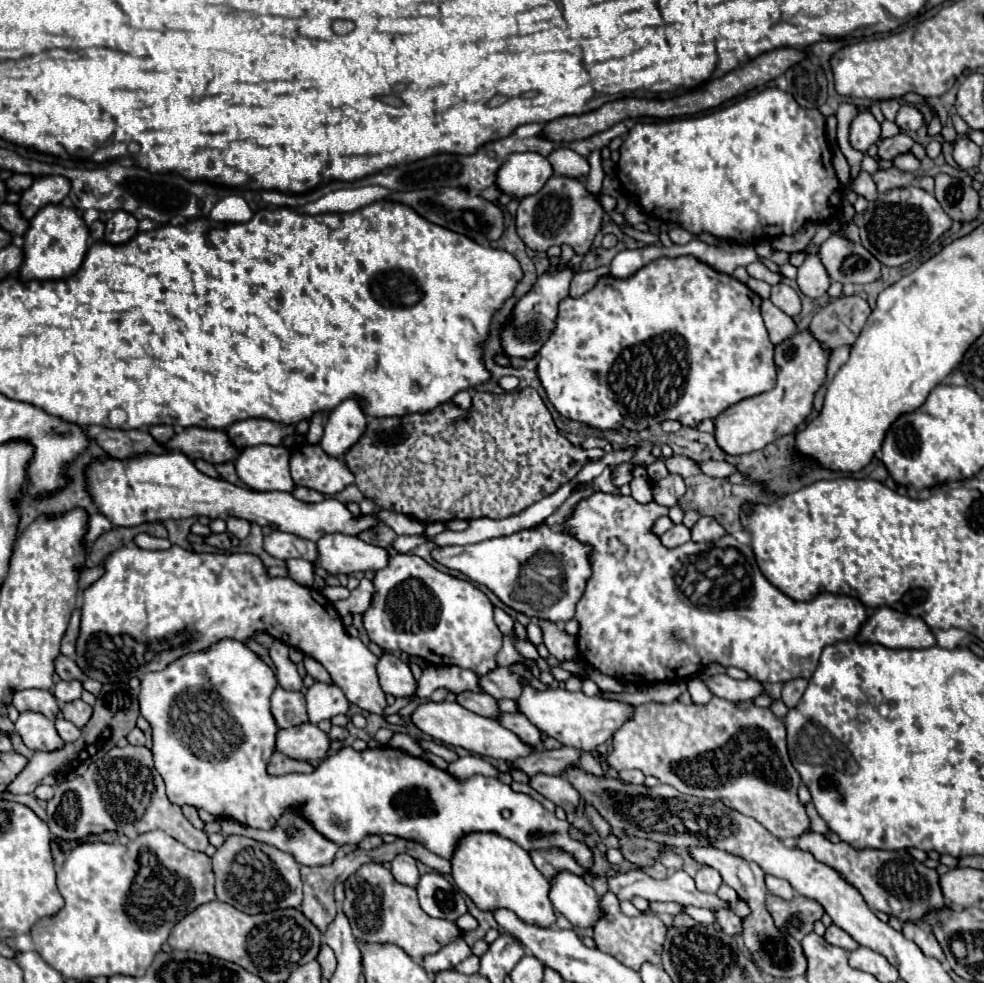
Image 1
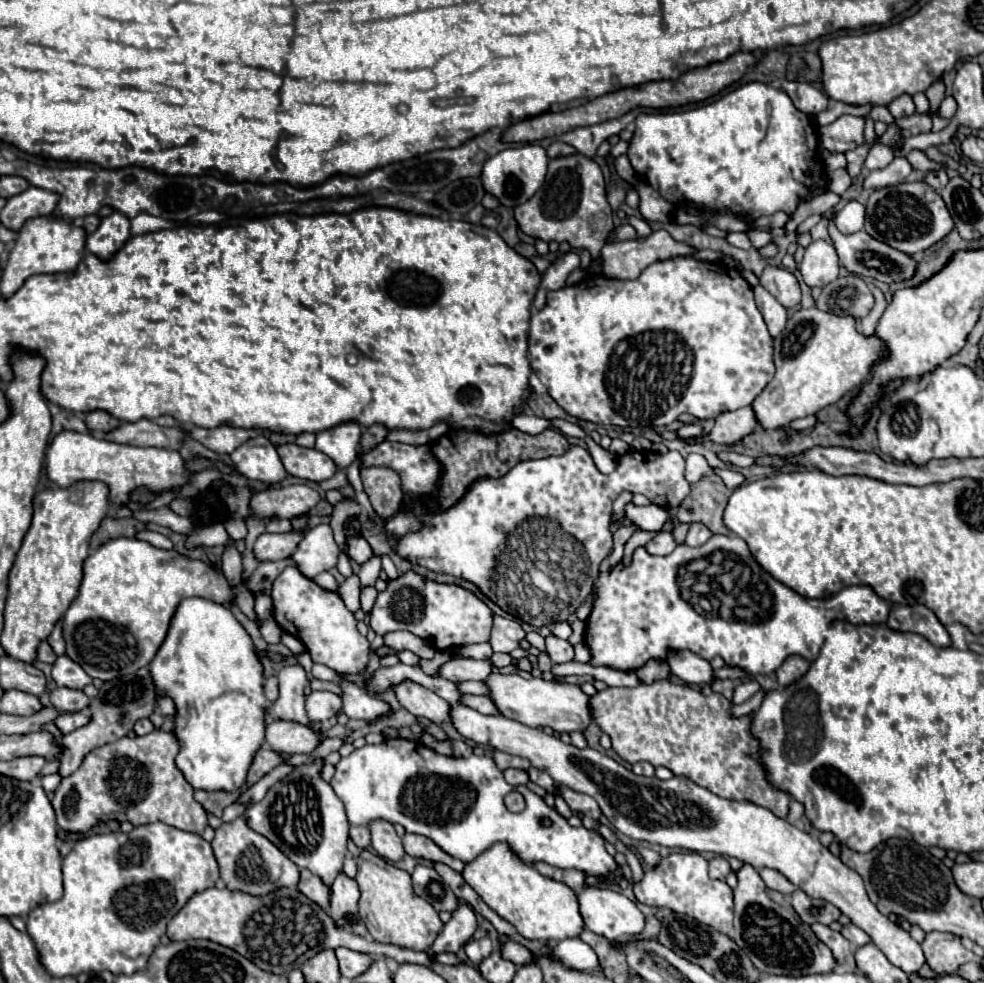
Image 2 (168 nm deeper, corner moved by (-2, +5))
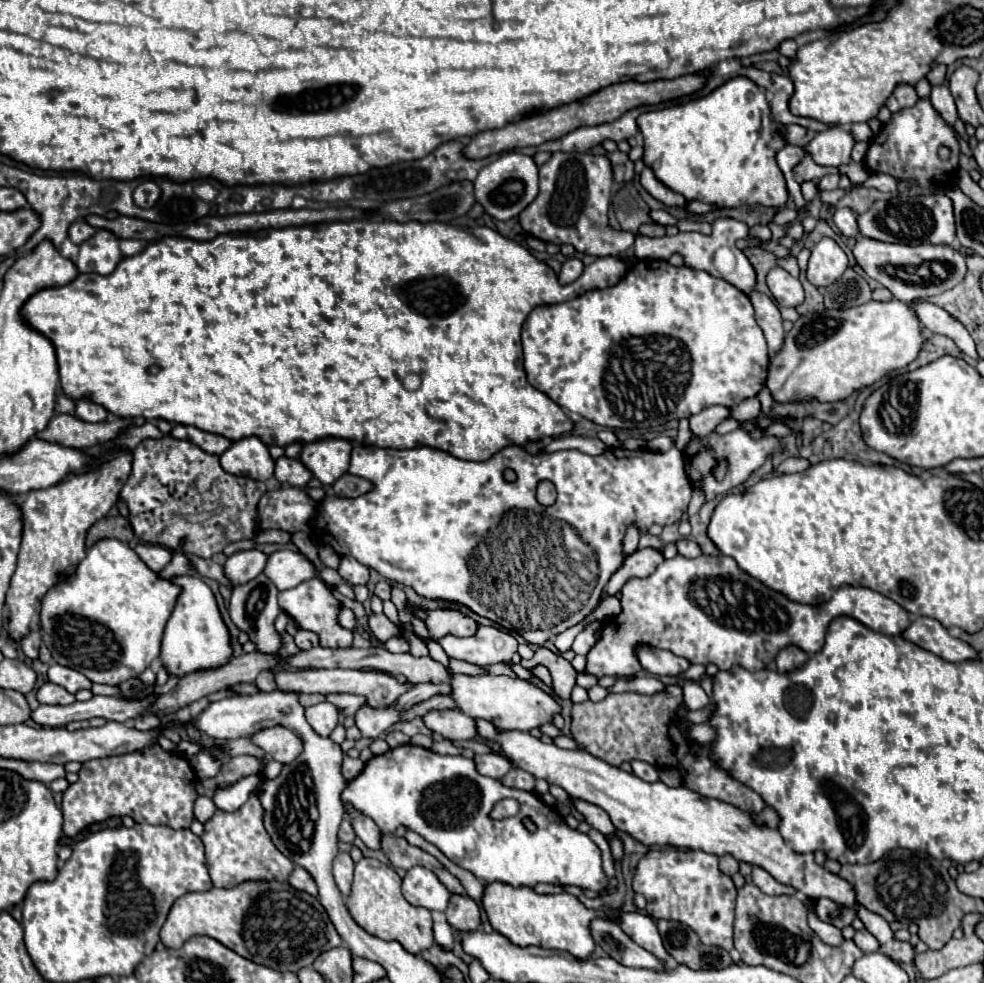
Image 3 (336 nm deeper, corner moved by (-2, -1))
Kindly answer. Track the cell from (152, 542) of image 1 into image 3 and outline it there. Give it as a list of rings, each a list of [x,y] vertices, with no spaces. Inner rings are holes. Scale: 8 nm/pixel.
[[[138,543],[134,547],[134,551],[146,563],[146,567],[152,569],[154,573],[164,569],[170,563],[170,559],[172,559],[172,551],[170,549],[158,547],[158,545],[150,545],[150,543]]]

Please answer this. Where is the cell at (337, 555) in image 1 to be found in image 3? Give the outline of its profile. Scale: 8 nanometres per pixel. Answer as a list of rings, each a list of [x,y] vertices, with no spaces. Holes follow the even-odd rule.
[[[282,549],[268,555],[266,567],[262,571],[280,591],[292,589],[300,585],[302,581],[308,581],[318,575],[318,571],[312,567],[312,563],[296,551]]]

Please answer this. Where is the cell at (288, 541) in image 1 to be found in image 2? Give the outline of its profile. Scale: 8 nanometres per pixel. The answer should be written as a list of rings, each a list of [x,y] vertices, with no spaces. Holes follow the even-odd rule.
[[[288,531],[288,533],[264,533],[258,537],[254,545],[254,553],[260,561],[278,561],[284,557],[290,557],[294,549],[298,547],[298,541],[302,541],[300,531]]]

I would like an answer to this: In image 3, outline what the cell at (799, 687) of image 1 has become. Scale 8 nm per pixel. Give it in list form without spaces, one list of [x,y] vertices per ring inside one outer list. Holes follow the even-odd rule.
[[[788,645],[788,647],[780,649],[776,655],[776,665],[778,665],[778,671],[782,671],[782,673],[802,667],[806,661],[808,661],[808,653],[796,645]]]

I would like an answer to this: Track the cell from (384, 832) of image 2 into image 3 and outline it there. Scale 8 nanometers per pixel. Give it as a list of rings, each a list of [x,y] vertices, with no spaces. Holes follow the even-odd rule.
[[[344,803],[344,811],[350,817],[354,833],[370,849],[380,849],[380,829],[378,829],[378,825],[368,815],[360,815],[360,811],[354,811],[354,807],[350,807],[350,803]]]

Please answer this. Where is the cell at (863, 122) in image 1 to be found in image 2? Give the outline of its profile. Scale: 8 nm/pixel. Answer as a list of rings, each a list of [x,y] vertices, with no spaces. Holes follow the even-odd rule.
[[[842,115],[834,123],[820,127],[820,145],[830,153],[846,153],[864,143],[864,117]]]

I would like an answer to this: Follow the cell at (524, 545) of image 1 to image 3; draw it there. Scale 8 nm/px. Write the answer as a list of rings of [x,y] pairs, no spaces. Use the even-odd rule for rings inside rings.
[[[354,445],[350,473],[368,479],[374,487],[356,499],[326,493],[326,497],[318,501],[318,511],[314,515],[312,535],[316,543],[330,545],[340,557],[352,555],[368,569],[378,571],[398,585],[412,587],[426,599],[460,603],[476,615],[498,623],[502,629],[522,635],[530,645],[544,645],[550,637],[582,623],[598,607],[608,579],[622,565],[622,539],[630,525],[646,533],[652,523],[678,523],[692,497],[682,451],[676,447],[666,453],[610,447],[602,455],[592,457],[580,451],[530,455],[522,447],[510,445],[486,461],[464,461],[434,447],[382,449]],[[504,469],[514,469],[518,479],[506,483],[502,477]],[[542,479],[556,485],[558,497],[554,505],[542,507],[536,501],[536,485]],[[560,521],[574,527],[592,547],[596,567],[578,565],[576,569],[566,569],[570,561],[562,547]],[[494,543],[504,545],[504,551],[496,549],[494,553]],[[500,557],[504,557],[504,563],[494,563],[494,559]]]

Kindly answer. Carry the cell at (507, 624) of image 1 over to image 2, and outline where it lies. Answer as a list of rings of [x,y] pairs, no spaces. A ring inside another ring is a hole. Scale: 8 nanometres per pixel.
[[[494,617],[494,627],[492,627],[492,637],[490,645],[494,651],[500,653],[510,653],[514,651],[520,641],[526,637],[526,631],[516,619],[506,619],[506,617]]]

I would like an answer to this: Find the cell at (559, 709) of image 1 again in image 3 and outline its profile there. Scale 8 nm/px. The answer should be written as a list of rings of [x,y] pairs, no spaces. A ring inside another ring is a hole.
[[[454,673],[450,679],[450,697],[456,701],[458,711],[474,717],[474,719],[486,719],[500,731],[530,731],[534,727],[540,727],[542,723],[550,723],[554,713],[560,713],[558,703],[552,695],[544,693],[542,689],[534,687],[532,683],[524,679],[512,679],[506,675],[460,675]]]

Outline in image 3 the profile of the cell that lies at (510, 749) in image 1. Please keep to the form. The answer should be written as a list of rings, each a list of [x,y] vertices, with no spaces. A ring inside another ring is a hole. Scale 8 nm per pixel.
[[[476,719],[476,727],[478,727],[480,737],[488,741],[496,741],[502,747],[504,755],[512,761],[512,765],[532,773],[536,779],[544,779],[548,783],[560,785],[574,799],[584,799],[588,803],[602,807],[610,815],[618,831],[630,833],[640,843],[648,847],[674,845],[674,847],[686,847],[686,849],[700,849],[706,853],[714,853],[718,857],[730,853],[738,861],[760,865],[774,879],[794,887],[796,891],[802,891],[806,897],[816,897],[816,899],[828,897],[828,899],[834,899],[836,903],[856,907],[858,917],[864,921],[866,929],[880,941],[880,951],[898,963],[912,963],[914,947],[910,943],[896,941],[886,919],[858,905],[850,883],[826,871],[822,865],[816,865],[812,853],[800,855],[800,853],[794,853],[792,849],[786,849],[786,843],[782,841],[782,835],[778,833],[778,829],[754,825],[750,815],[746,815],[738,807],[730,803],[722,803],[718,799],[702,797],[684,785],[674,789],[674,787],[666,787],[662,781],[646,783],[634,773],[626,773],[618,767],[612,767],[606,761],[586,751],[566,751],[552,743],[542,743],[530,733],[522,733],[522,731],[498,733],[496,727],[484,719]]]

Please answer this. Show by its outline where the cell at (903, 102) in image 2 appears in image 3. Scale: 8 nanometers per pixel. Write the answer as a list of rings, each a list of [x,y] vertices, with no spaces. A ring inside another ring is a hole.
[[[904,83],[904,85],[894,87],[890,99],[886,99],[886,107],[888,107],[892,113],[896,113],[896,111],[900,111],[900,109],[904,109],[904,107],[912,107],[916,101],[918,101],[918,95],[916,95],[914,87]]]

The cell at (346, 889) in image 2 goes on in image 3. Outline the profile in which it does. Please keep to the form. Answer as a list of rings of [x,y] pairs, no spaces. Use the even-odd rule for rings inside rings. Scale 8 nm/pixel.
[[[340,851],[334,859],[334,879],[336,879],[336,885],[340,889],[342,895],[348,895],[350,893],[350,885],[352,885],[352,873],[354,873],[354,861],[350,857],[350,853],[346,851]]]

